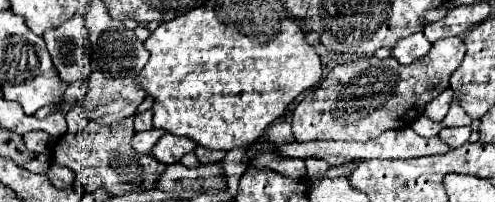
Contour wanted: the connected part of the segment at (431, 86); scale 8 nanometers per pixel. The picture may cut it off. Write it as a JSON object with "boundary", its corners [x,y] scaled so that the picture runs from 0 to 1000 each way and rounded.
{"boundary":[[[931,183],[879,203],[867,262],[830,322],[810,322],[794,282],[737,282],[681,322],[592,550],[592,658],[600,698],[745,698],[786,639],[818,639],[855,569],[859,520],[907,441],[911,361],[939,282]]]}

